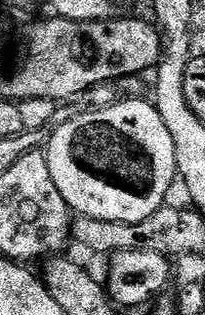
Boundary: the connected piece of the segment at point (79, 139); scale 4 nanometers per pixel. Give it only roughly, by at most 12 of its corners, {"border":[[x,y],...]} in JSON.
{"border":[[155,106],[87,109],[46,139],[68,210],[141,223],[177,182]]}

